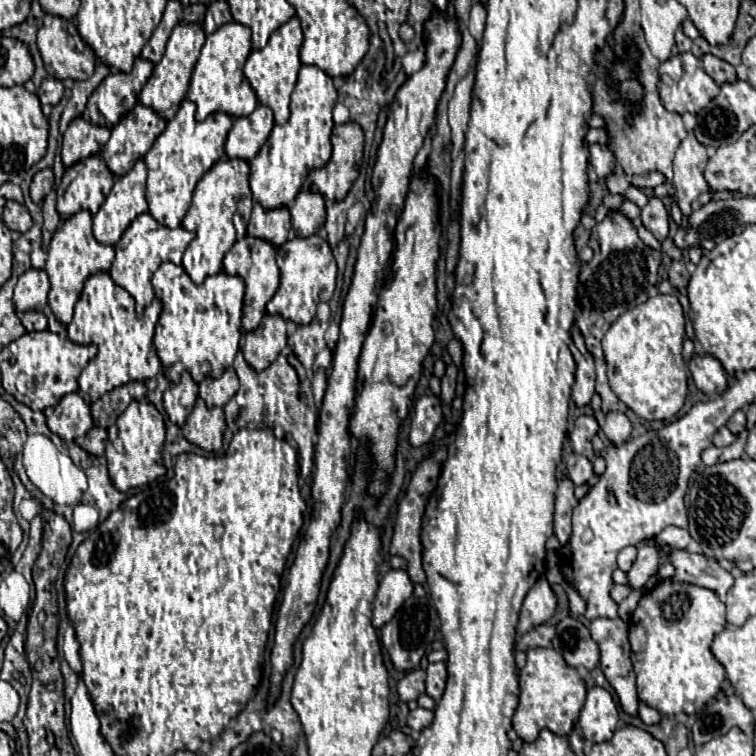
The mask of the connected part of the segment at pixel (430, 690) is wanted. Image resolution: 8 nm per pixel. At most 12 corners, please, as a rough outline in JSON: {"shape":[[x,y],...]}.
{"shape":[[431,663],[425,679],[429,697],[439,701],[445,691],[445,663]]}

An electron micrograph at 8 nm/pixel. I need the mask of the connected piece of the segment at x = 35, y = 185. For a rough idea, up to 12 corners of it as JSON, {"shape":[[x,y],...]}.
{"shape":[[43,169],[31,181],[31,199],[41,203],[53,189],[53,171]]}

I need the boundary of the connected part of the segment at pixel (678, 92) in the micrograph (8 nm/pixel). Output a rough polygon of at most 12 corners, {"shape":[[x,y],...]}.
{"shape":[[693,53],[659,67],[667,111],[697,113],[719,85]]}

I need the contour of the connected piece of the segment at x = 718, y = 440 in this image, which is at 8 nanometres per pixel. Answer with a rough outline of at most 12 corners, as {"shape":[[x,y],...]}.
{"shape":[[727,427],[715,433],[713,445],[725,447],[735,443],[735,433]]}

